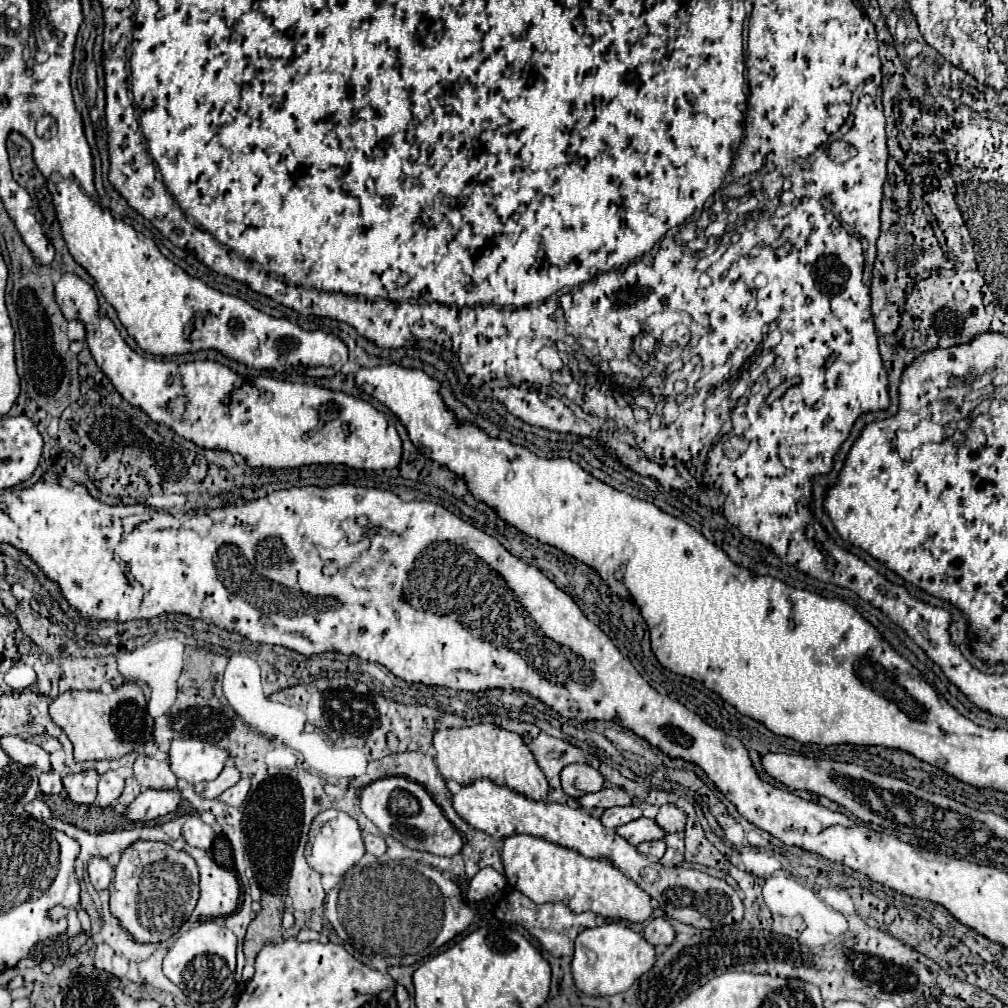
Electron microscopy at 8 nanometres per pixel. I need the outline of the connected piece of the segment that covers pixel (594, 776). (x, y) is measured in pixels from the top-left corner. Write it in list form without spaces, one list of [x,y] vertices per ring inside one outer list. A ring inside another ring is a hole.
[[[570,764],[562,770],[560,774],[562,780],[562,788],[566,794],[570,794],[572,798],[582,798],[590,792],[598,792],[606,786],[604,776],[600,774],[600,770],[588,766],[588,764]]]

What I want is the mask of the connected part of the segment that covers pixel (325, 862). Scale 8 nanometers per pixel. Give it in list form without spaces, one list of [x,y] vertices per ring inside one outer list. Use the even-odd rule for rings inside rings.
[[[324,810],[320,812],[310,826],[308,832],[308,842],[306,842],[306,850],[304,856],[308,860],[308,864],[320,872],[320,874],[334,874],[334,876],[342,876],[348,868],[352,868],[354,864],[358,864],[364,856],[364,840],[360,836],[360,828],[358,822],[348,816],[342,810]]]

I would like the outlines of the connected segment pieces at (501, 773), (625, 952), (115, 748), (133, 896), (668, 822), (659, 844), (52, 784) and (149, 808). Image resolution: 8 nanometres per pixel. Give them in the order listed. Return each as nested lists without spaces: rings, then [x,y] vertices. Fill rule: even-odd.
[[[474,724],[462,728],[436,730],[432,746],[436,750],[436,766],[444,780],[468,784],[470,780],[476,778],[490,778],[500,786],[508,784],[512,790],[532,800],[546,798],[548,794],[546,776],[536,764],[532,752],[528,750],[520,734],[510,732],[498,724]]]
[[[608,922],[578,934],[572,960],[572,976],[580,992],[592,996],[612,996],[628,990],[634,980],[646,974],[654,966],[656,956],[656,948],[640,932],[632,930],[624,922]],[[588,952],[596,956],[594,962],[588,960]]]
[[[136,682],[104,694],[100,690],[68,690],[50,704],[52,720],[66,732],[74,744],[76,760],[118,760],[124,754],[144,746],[152,738],[152,720],[148,724],[146,698]]]
[[[138,840],[122,852],[110,894],[110,910],[136,940],[160,942],[170,938],[190,918],[196,900],[198,866],[184,850],[174,850],[166,842]]]
[[[664,804],[664,806],[660,806],[660,812],[656,816],[656,822],[668,834],[670,832],[680,832],[680,830],[684,830],[686,814],[680,808],[676,808],[674,804]]]
[[[652,840],[652,842],[642,842],[636,846],[644,856],[650,856],[650,858],[656,858],[660,860],[666,852],[666,842],[664,840]]]
[[[56,770],[50,772],[42,772],[40,774],[40,790],[44,794],[60,794],[62,792],[62,776]]]
[[[148,788],[144,794],[140,794],[128,808],[126,816],[132,822],[144,822],[154,820],[160,816],[166,816],[174,812],[182,802],[182,794],[178,788],[172,790],[152,790]]]

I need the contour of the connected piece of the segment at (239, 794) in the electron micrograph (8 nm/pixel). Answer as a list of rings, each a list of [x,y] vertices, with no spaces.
[[[240,778],[240,782],[238,782],[236,786],[228,788],[226,792],[222,792],[222,794],[218,796],[218,800],[226,802],[226,804],[230,804],[230,806],[238,806],[238,804],[244,802],[248,790],[250,790],[250,778]]]

